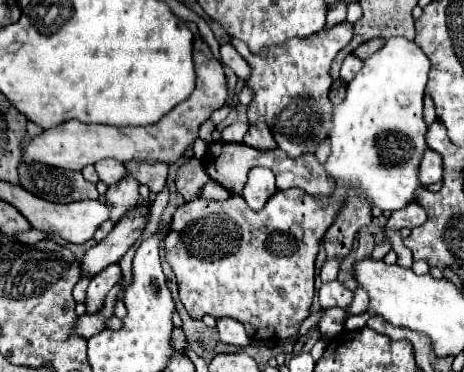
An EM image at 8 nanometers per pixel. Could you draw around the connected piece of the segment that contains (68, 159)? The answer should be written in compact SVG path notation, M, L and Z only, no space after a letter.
M197 37L193 41L193 63L197 73L197 85L189 99L185 99L177 109L171 109L161 121L141 127L113 127L113 125L87 125L81 121L65 121L41 135L33 137L25 147L25 161L41 161L53 167L77 169L81 171L87 165L95 165L101 159L127 161L147 161L147 163L175 163L198 138L199 127L227 101L227 81L223 91L223 65L213 57L209 45Z

